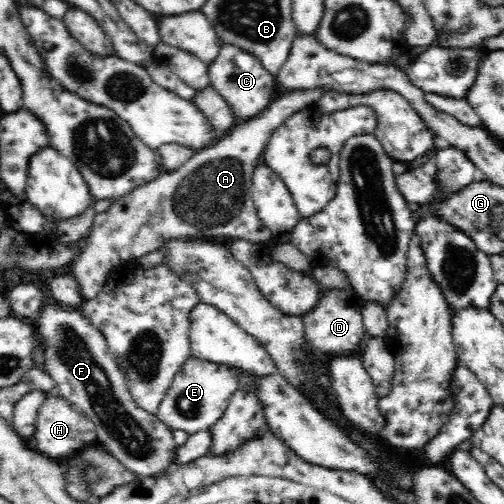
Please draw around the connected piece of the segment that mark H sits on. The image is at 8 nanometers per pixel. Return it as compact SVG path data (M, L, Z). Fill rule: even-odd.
M51 393L40 405L35 432L32 442L36 444L36 450L50 458L58 456L68 456L76 454L84 446L96 442L97 431L95 425L87 416L64 397Z

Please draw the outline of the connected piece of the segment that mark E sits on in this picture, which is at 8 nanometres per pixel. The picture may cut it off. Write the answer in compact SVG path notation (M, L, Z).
M191 357L176 374L170 390L160 403L158 419L172 431L183 430L190 435L206 432L220 420L237 389L238 378L230 367Z

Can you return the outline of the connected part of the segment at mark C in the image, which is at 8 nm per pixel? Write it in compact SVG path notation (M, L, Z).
M223 43L218 56L208 63L208 76L210 87L226 101L234 113L234 119L240 118L242 122L253 119L267 108L277 85L275 76L262 67L256 56L228 43Z

